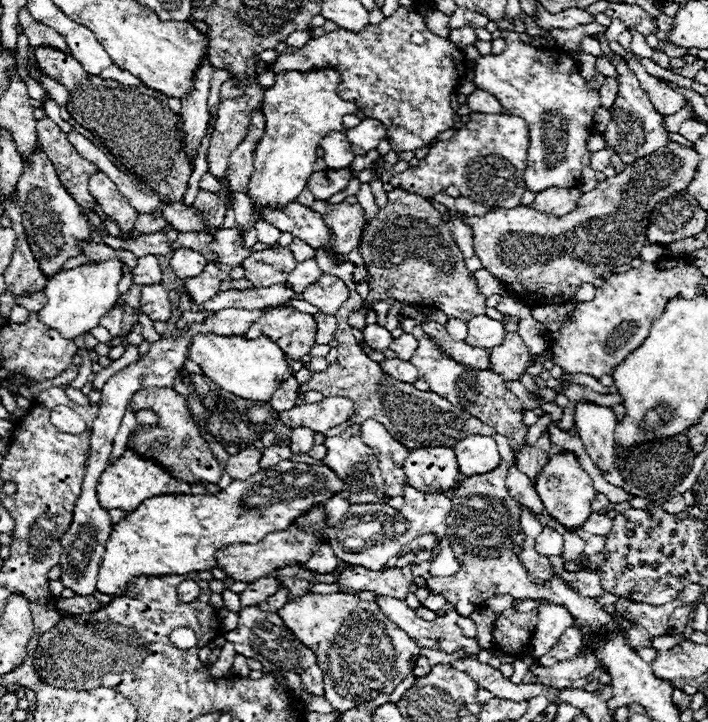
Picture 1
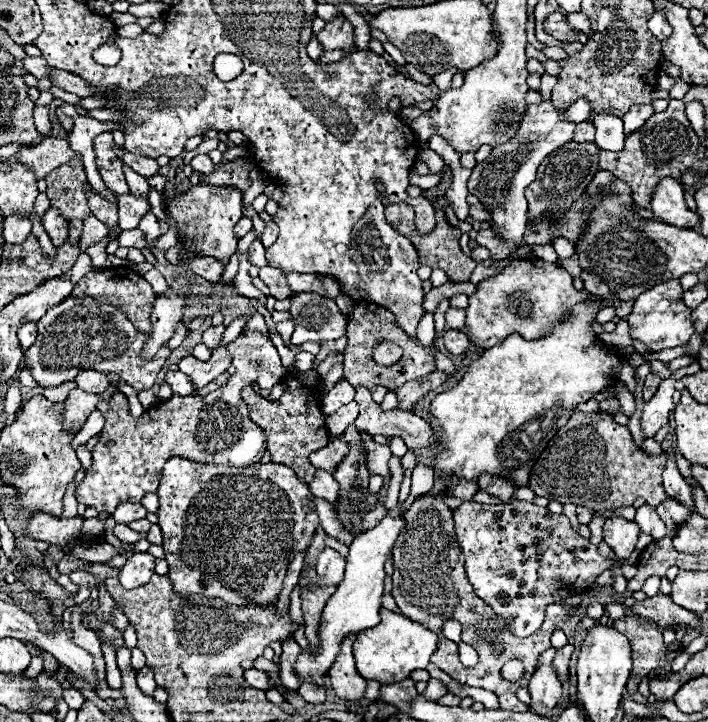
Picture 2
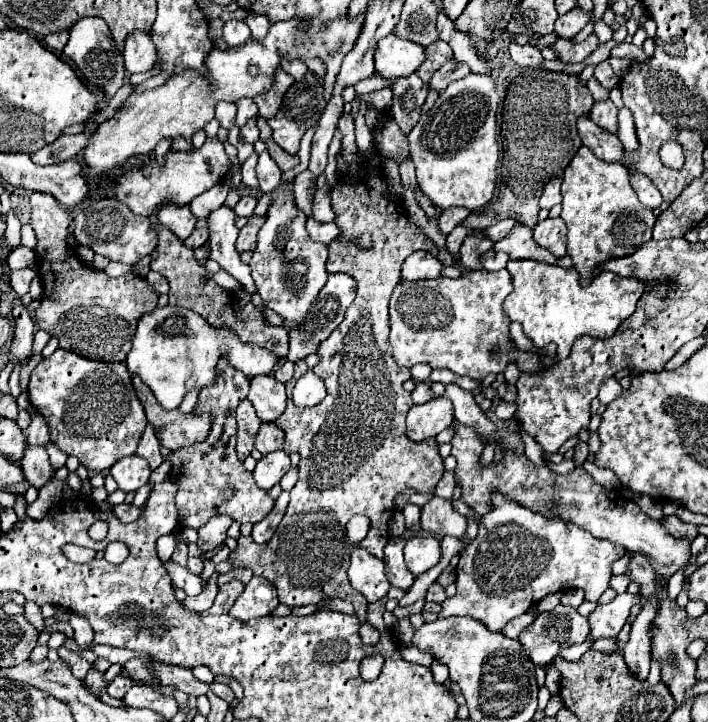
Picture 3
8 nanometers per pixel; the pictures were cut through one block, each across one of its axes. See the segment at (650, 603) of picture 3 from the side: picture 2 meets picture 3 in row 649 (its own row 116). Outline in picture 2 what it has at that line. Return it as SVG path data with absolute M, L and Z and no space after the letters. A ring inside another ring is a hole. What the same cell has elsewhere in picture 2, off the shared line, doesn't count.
M652 104L632 106L632 108L626 112L626 116L622 118L622 120L624 120L624 132L634 132L634 130L640 128L640 126L644 124L644 120L648 120L652 114L654 114Z

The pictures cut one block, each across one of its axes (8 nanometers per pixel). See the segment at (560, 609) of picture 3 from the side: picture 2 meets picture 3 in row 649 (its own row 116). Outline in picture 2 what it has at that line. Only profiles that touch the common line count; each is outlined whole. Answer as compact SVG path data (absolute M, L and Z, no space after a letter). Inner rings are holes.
M544 100L540 104L528 104L526 114L516 130L516 134L506 142L496 146L490 156L476 164L472 170L472 176L468 180L468 190L474 194L482 206L492 216L492 230L504 240L512 242L516 246L527 246L524 244L524 232L528 222L528 204L524 198L524 190L528 184L532 184L536 170L540 162L554 150L562 148L564 144L572 142L576 132L576 122L562 120L564 110L556 108L552 100Z

